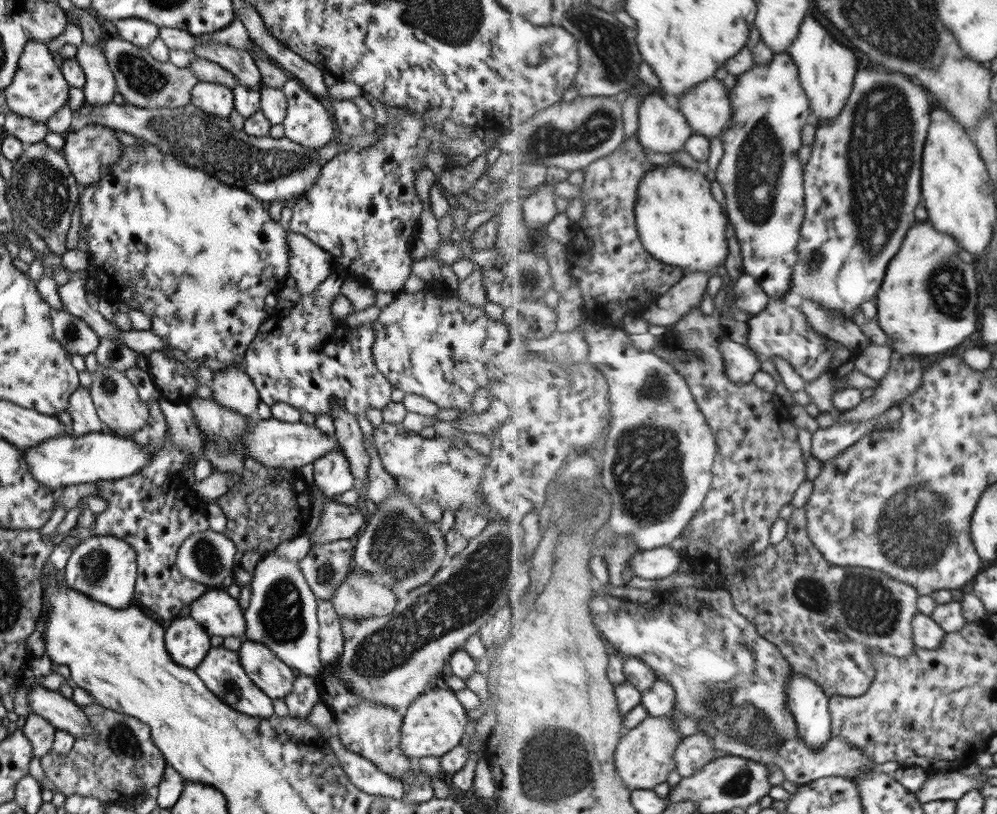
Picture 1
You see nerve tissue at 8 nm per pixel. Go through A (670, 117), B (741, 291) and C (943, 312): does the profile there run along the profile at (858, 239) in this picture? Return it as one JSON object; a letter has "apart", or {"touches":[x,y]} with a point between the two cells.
{"A":"apart","B":"apart","C":{"touches":[893,259]}}

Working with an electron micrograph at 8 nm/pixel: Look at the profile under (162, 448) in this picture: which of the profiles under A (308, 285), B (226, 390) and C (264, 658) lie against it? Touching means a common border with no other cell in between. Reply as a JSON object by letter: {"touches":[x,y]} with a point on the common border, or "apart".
{"A":"apart","B":"apart","C":"apart"}

